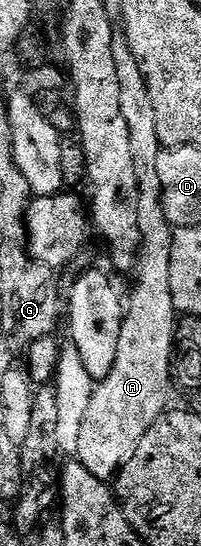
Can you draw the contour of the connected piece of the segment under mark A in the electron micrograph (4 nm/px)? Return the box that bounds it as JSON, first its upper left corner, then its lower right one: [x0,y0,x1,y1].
[76,33,179,481]

